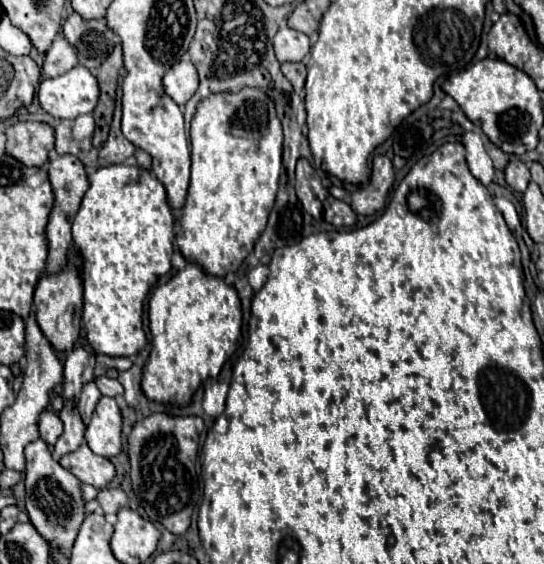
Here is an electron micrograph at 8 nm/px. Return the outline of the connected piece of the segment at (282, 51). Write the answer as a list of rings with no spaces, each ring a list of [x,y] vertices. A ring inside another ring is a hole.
[[[280,26],[274,36],[274,50],[278,62],[300,62],[310,52],[310,40],[302,32]]]

